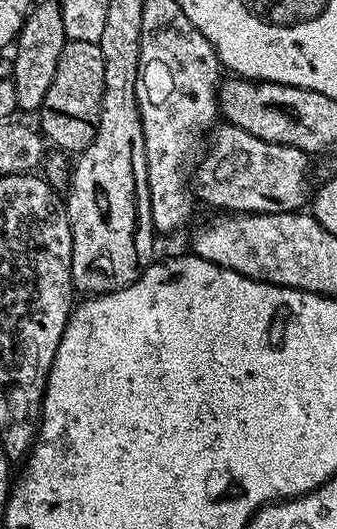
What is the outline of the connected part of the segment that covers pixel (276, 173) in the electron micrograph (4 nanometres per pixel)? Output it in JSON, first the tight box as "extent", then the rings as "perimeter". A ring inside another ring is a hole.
{"extent":[193,122,309,214],"perimeter":[[[223,122],[210,133],[209,147],[206,149],[205,155],[200,159],[193,172],[193,184],[197,189],[197,196],[200,201],[208,200],[213,207],[223,208],[219,210],[226,210],[231,214],[250,214],[253,212],[298,212],[306,205],[303,203],[305,203],[306,200],[308,203],[309,200],[309,188],[307,192],[307,160],[309,160],[308,153],[297,150],[293,146],[274,144],[273,142],[265,142],[261,138],[253,138],[253,134],[249,134],[237,126]]]}

